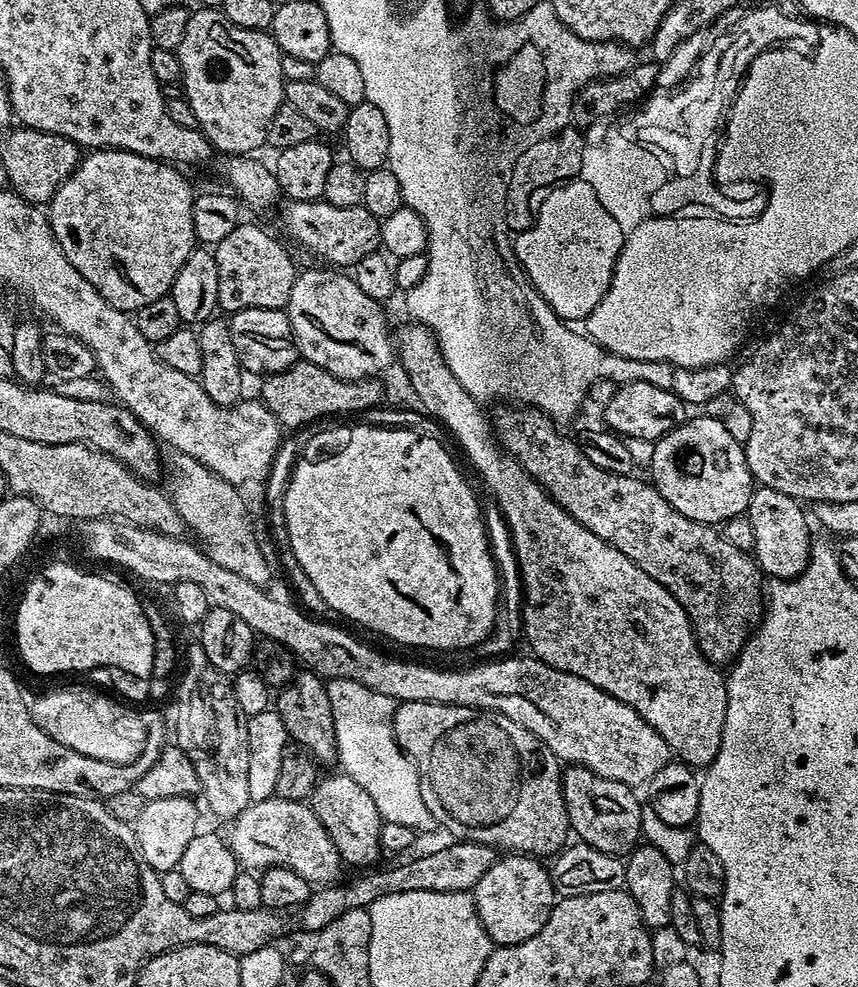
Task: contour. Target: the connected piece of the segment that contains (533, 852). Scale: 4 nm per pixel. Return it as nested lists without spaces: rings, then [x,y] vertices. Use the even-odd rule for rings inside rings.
[[[409,700],[403,701],[397,707],[396,713],[392,716],[392,729],[396,735],[396,740],[400,743],[400,747],[404,749],[409,760],[412,761],[416,766],[416,773],[420,776],[420,789],[422,790],[422,802],[426,802],[426,810],[430,810],[433,821],[437,825],[441,824],[446,831],[449,832],[449,837],[455,838],[457,841],[462,840],[473,840],[474,842],[482,842],[483,844],[489,844],[490,847],[497,850],[507,850],[512,854],[523,854],[525,856],[530,856],[533,858],[545,858],[544,856],[549,856],[549,858],[555,857],[557,853],[561,851],[569,843],[568,836],[570,837],[570,825],[568,823],[568,811],[566,810],[566,802],[564,801],[564,795],[562,794],[562,764],[561,761],[556,759],[556,755],[543,744],[539,738],[534,734],[530,734],[530,730],[526,730],[522,726],[518,726],[518,722],[510,722],[510,718],[506,718],[502,714],[497,712],[485,712],[478,708],[463,708],[462,706],[446,706],[445,704],[423,704],[422,702],[410,702]]]

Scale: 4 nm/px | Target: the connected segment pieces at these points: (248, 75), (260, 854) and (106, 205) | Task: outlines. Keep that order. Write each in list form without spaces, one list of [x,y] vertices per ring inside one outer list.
[[[203,6],[197,7],[197,12],[193,11],[186,22],[186,30],[182,34],[181,44],[175,49],[177,58],[182,66],[182,87],[183,99],[188,101],[188,105],[194,110],[196,115],[197,125],[202,129],[205,136],[212,143],[213,149],[220,154],[248,154],[259,144],[265,143],[264,135],[268,129],[270,118],[274,118],[274,110],[278,110],[281,104],[284,103],[284,86],[285,78],[282,74],[282,62],[280,47],[276,44],[276,40],[271,34],[271,31],[265,30],[246,30],[242,26],[234,26],[234,22],[230,22],[230,18],[226,18],[220,8],[206,8]]]
[[[272,797],[251,803],[224,830],[228,848],[241,867],[254,869],[286,868],[314,885],[333,883],[339,876],[342,861],[322,822],[309,803],[301,800]]]
[[[102,148],[89,151],[81,159],[76,169],[57,187],[55,194],[53,194],[46,208],[48,221],[52,223],[52,229],[62,246],[62,250],[66,254],[66,258],[75,266],[78,274],[82,274],[82,278],[86,278],[96,287],[98,294],[102,294],[102,298],[106,298],[107,300],[113,299],[112,268],[117,268],[128,279],[129,286],[141,296],[132,296],[129,298],[129,305],[127,304],[129,309],[140,309],[147,301],[162,299],[171,293],[174,278],[178,274],[178,270],[182,270],[182,262],[186,262],[186,258],[192,253],[193,247],[197,243],[196,235],[194,234],[194,218],[192,217],[194,191],[192,192],[187,178],[180,172],[183,171],[179,167],[158,160],[151,160],[133,152],[126,152],[123,148]]]

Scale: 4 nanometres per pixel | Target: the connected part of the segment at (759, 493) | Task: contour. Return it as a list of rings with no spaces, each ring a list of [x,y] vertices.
[[[760,486],[753,491],[746,514],[750,518],[750,526],[754,526],[754,559],[765,577],[776,576],[772,578],[777,581],[793,580],[806,570],[814,540],[813,537],[808,537],[808,524],[804,521],[804,512],[800,508],[803,508],[801,501],[779,493],[778,490]]]

